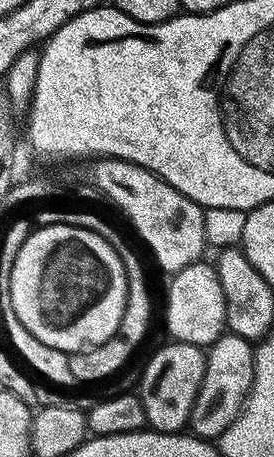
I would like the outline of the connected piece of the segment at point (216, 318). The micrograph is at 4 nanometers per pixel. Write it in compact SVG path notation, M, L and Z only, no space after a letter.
M198 262L185 266L170 277L171 285L167 288L167 328L171 331L170 339L180 344L210 346L225 331L225 294L221 294L221 282L210 263Z

